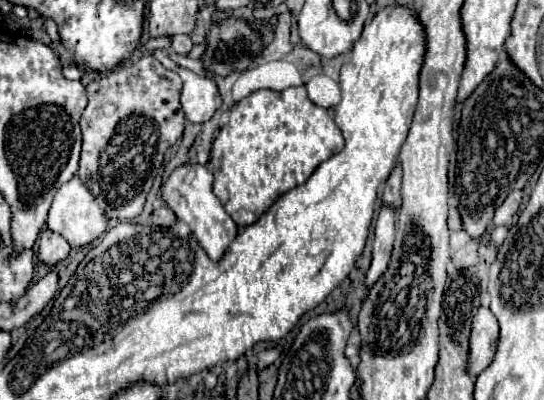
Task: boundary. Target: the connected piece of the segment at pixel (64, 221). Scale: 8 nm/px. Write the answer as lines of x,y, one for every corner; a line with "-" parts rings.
75,175
71,181
67,181
67,185
63,185
57,191
47,219
47,227
61,233
71,247
81,247
91,243
107,229
107,223
109,219
103,217
103,209
99,209
99,203
95,201
95,197
91,197
91,191
87,189
87,185
79,181
79,175

